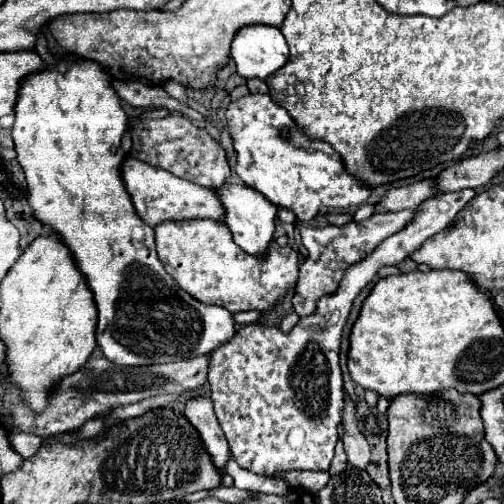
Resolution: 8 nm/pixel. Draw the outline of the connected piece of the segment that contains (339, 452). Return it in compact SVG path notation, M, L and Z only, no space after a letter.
M339 440L339 444L335 446L335 458L333 458L333 462L331 462L329 474L339 474L339 472L343 472L345 468L347 468L347 454L345 454L343 444L341 444L341 440Z

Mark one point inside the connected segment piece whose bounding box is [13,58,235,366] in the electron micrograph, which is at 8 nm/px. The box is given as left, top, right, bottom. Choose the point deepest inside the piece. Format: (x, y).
(69, 122)

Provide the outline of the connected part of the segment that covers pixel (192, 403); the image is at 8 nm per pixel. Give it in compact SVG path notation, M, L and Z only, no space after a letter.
M203 394L189 398L187 404L185 404L185 416L197 428L197 432L201 434L201 438L203 438L203 442L207 446L207 452L211 454L215 466L219 470L223 470L225 462L231 456L231 450L229 450L225 434L223 434L223 430L219 426L219 420L215 418L211 398L203 396Z

